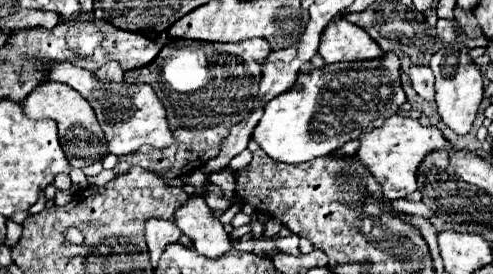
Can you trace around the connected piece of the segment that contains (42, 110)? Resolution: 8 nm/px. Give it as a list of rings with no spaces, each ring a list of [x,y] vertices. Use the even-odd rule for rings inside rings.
[[[41,82],[25,100],[23,100],[23,106],[25,106],[25,114],[29,118],[53,118],[59,126],[59,142],[63,146],[63,152],[69,160],[69,164],[73,168],[85,168],[97,160],[103,160],[109,150],[107,150],[107,140],[105,140],[105,134],[95,118],[95,112],[93,108],[89,106],[89,102],[77,94],[77,90],[65,86],[65,84],[59,84],[59,82]]]

